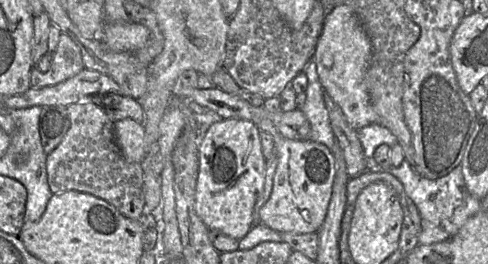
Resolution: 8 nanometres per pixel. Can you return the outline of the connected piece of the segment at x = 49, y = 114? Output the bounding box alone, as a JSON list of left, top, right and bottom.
[39,105,70,153]

